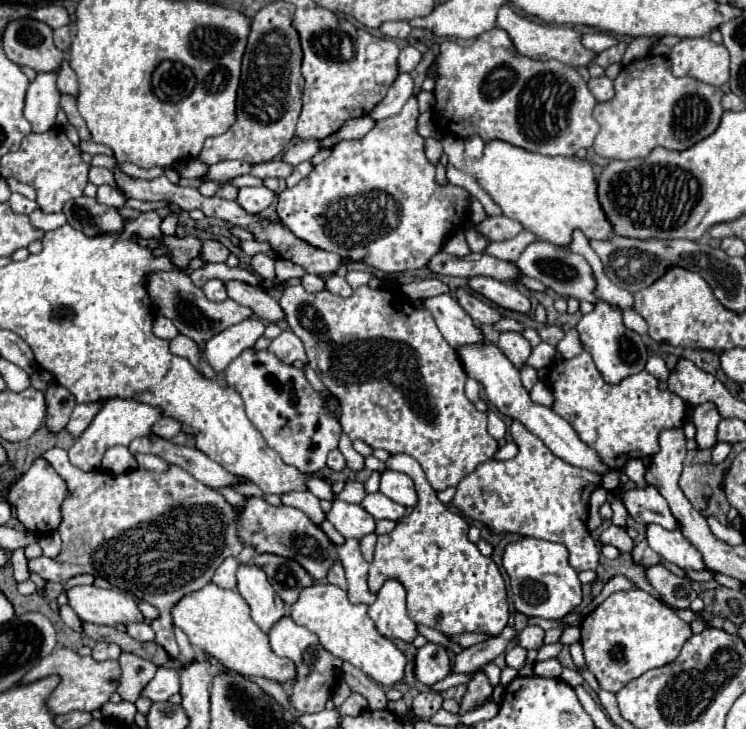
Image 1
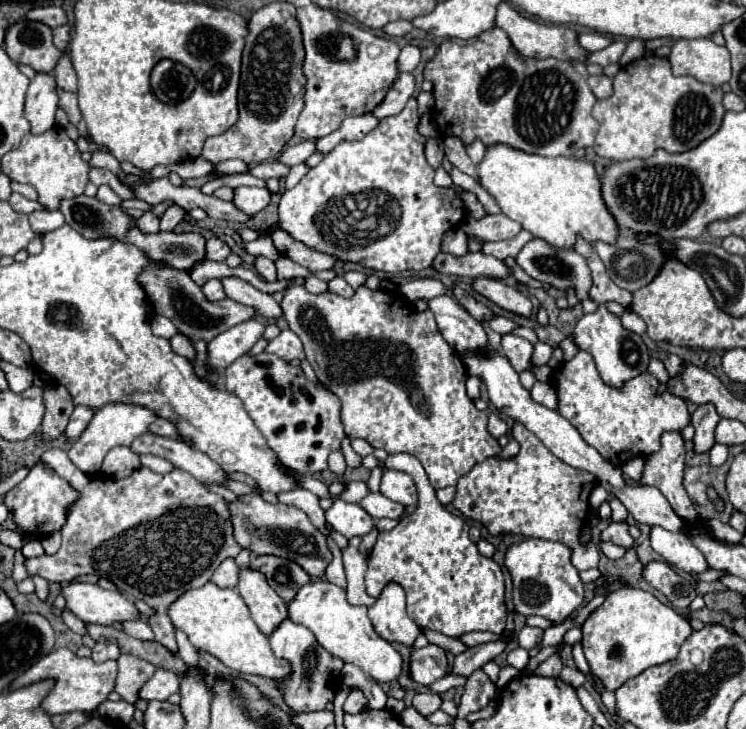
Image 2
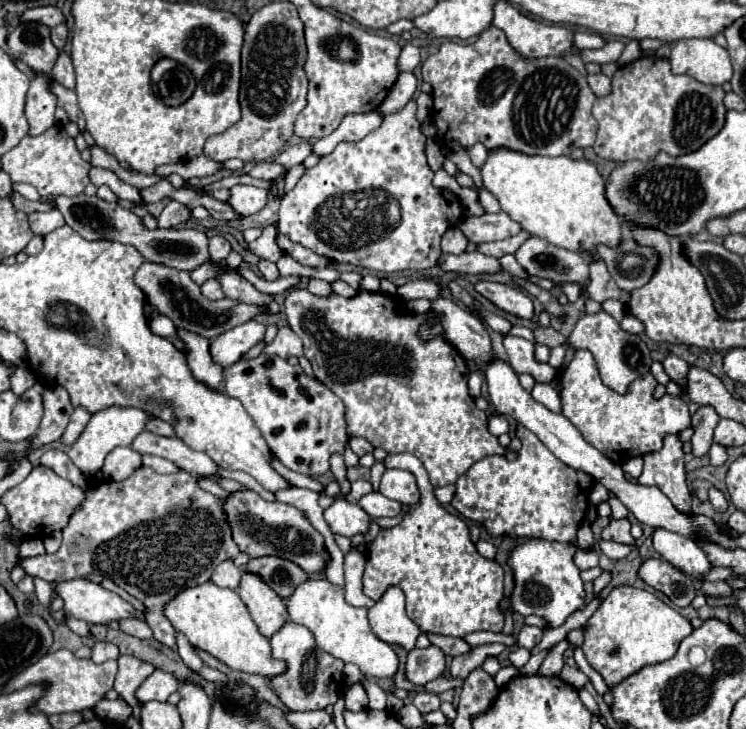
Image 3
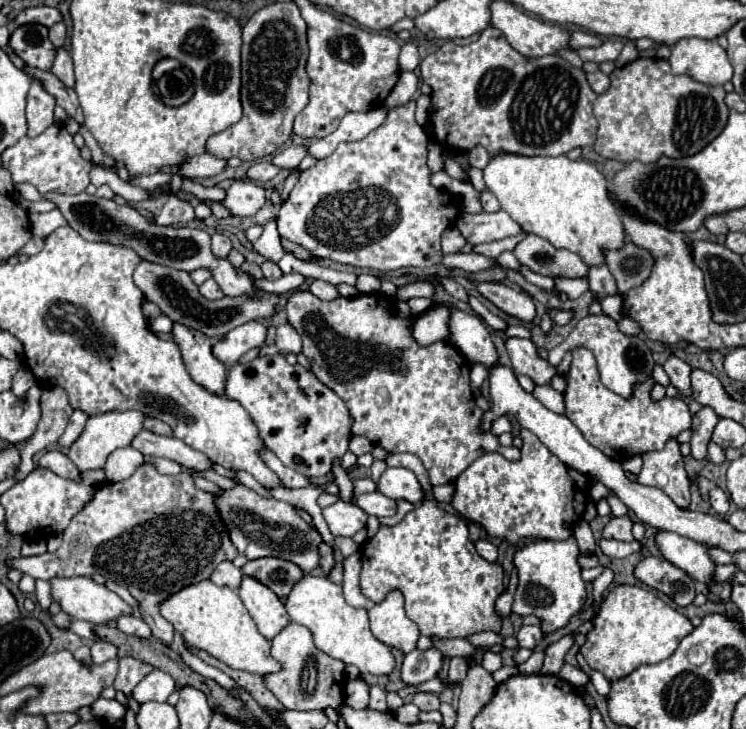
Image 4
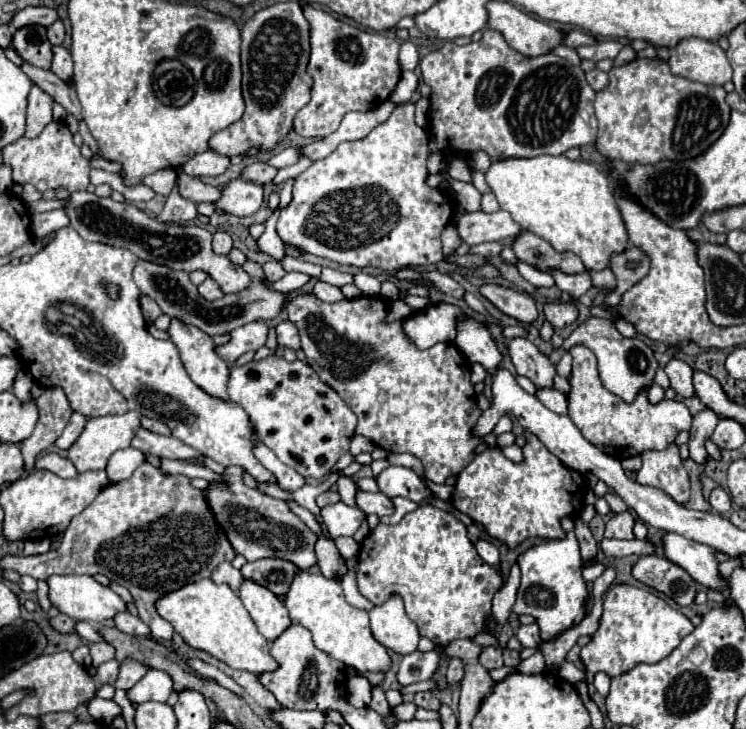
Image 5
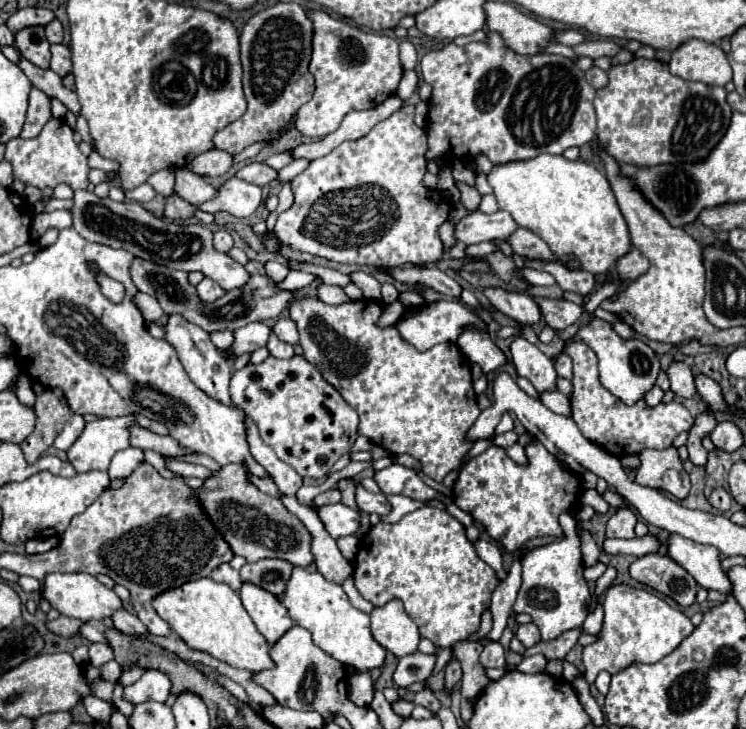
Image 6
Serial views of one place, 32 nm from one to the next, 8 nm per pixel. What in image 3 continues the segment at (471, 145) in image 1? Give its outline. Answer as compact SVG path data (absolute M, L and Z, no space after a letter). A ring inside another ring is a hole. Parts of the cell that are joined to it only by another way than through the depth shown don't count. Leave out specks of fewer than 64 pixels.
M476 142L472 148L468 148L468 156L470 156L470 160L472 160L472 164L474 166L482 166L484 162L486 162L486 156L488 156L488 150L480 144L480 142Z

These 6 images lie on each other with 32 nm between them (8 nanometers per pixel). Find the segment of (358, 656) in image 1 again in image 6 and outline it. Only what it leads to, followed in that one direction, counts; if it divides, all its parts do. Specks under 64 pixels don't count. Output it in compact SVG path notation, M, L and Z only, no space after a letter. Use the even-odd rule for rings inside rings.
M296 566L290 582L286 584L282 604L288 608L290 618L298 626L310 630L314 644L332 658L340 660L346 666L354 666L360 672L384 666L386 650L370 634L370 616L348 602L346 592L340 584L326 580L320 572Z

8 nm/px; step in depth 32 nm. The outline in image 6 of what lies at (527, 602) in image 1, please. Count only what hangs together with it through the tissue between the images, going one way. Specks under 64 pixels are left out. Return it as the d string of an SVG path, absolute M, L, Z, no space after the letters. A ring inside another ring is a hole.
M574 510L559 516L559 523L564 532L562 540L538 546L528 550L522 558L522 586L514 604L514 612L526 612L534 618L534 624L540 628L542 640L554 640L562 632L580 628L590 610L590 592L582 576L584 562L580 554L580 540L576 533L577 517Z

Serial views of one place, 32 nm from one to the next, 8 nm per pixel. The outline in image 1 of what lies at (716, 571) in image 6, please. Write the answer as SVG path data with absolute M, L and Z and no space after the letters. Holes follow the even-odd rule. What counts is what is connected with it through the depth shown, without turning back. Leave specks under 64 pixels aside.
M658 524L646 526L646 540L648 546L666 558L668 562L674 562L678 568L692 568L692 570L704 570L704 560L696 548L682 536L680 530L666 530Z

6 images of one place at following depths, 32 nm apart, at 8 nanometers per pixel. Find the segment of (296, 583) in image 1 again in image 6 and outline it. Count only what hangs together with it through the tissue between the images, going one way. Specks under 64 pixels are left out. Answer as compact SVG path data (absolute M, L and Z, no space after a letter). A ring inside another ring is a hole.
M264 558L254 564L244 564L240 568L240 576L242 576L242 582L252 582L252 584L280 596L280 594L284 594L292 568L294 566L286 560Z

